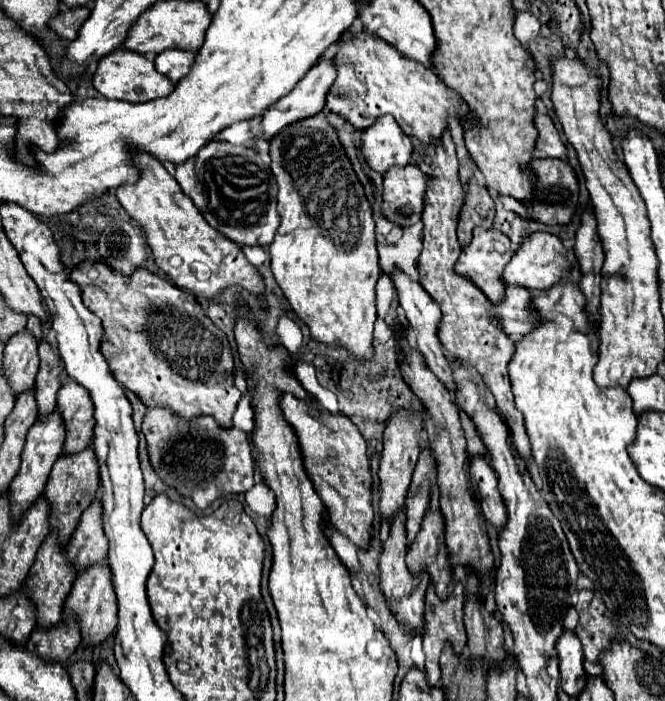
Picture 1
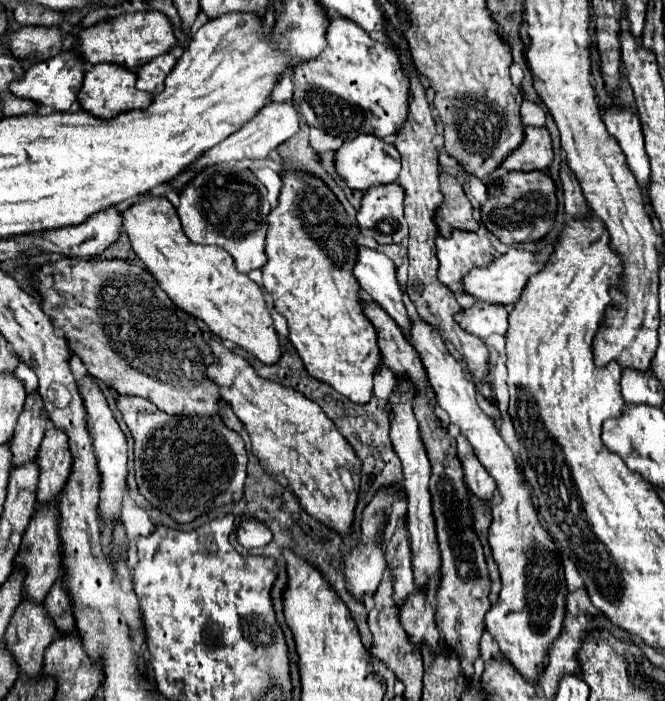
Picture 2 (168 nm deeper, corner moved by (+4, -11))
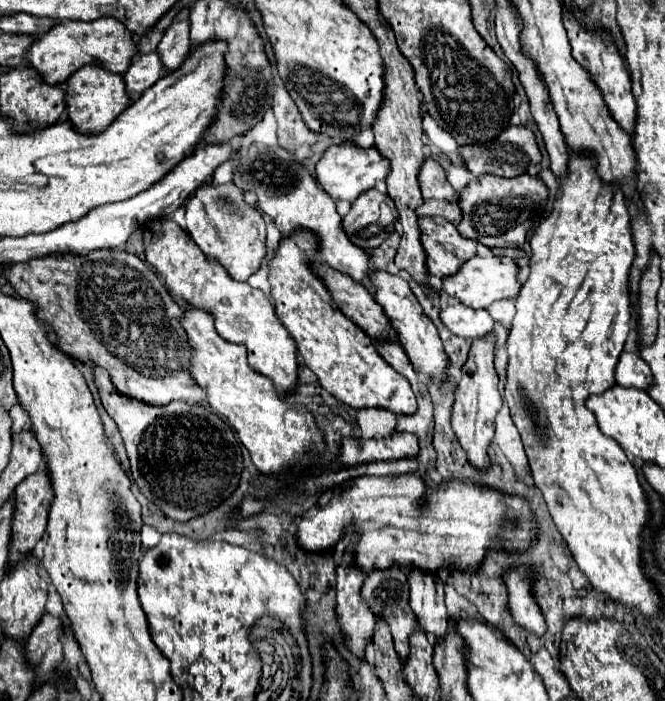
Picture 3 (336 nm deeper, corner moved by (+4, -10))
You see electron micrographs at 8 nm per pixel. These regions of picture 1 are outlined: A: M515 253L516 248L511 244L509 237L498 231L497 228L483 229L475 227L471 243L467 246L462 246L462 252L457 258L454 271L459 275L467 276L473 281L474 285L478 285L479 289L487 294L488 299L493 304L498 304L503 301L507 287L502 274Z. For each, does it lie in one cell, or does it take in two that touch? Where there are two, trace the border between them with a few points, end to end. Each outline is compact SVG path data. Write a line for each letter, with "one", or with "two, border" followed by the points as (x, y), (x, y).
A: one

